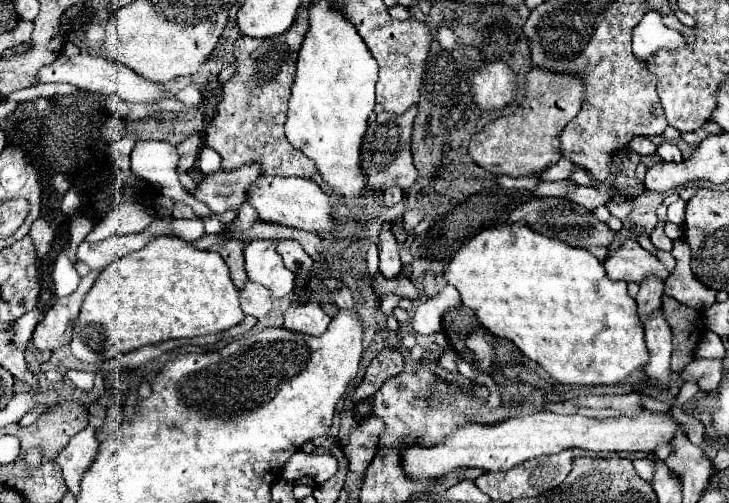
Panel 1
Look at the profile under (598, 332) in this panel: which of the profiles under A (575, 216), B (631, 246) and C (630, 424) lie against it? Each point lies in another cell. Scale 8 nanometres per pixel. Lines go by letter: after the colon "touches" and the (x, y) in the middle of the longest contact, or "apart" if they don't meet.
A: touches (556, 238)
B: touches (609, 277)
C: apart

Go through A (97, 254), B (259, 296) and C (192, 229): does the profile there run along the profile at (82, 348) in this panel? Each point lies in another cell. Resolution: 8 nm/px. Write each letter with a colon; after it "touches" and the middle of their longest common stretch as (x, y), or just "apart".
A: touches (136, 250)
B: touches (239, 303)
C: touches (181, 238)

